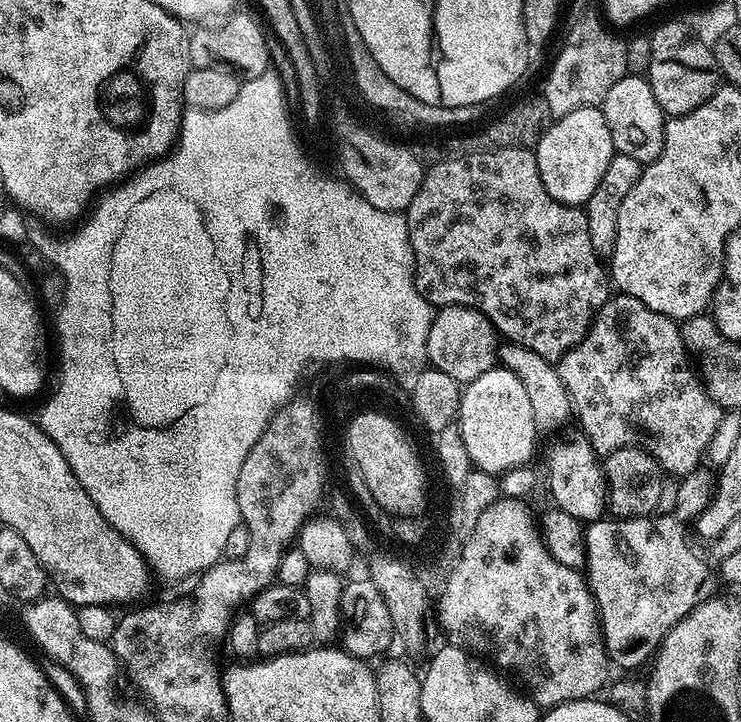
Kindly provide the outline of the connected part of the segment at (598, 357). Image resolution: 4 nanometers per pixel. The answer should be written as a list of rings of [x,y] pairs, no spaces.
[[[623,294],[613,295],[598,309],[596,315],[593,316],[592,325],[588,327],[588,333],[583,336],[571,350],[565,352],[564,355],[560,357],[556,364],[556,369],[572,399],[575,423],[580,423],[579,431],[588,437],[596,453],[607,454],[619,448],[630,448],[633,446],[645,448],[647,452],[652,453],[652,457],[660,463],[665,473],[671,474],[676,478],[701,467],[702,460],[700,460],[700,455],[707,450],[708,443],[715,438],[716,431],[720,428],[722,409],[704,393],[701,379],[690,363],[689,352],[684,348],[683,340],[680,337],[680,324],[677,323],[677,321],[670,319],[669,316],[663,316],[654,310],[650,310],[650,306],[638,302],[638,298],[630,298]]]

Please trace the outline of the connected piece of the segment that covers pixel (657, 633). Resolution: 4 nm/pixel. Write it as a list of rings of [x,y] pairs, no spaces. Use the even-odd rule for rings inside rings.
[[[653,514],[650,516],[639,516],[638,518],[601,518],[598,520],[591,521],[591,523],[587,525],[586,531],[584,533],[584,540],[587,543],[586,552],[588,554],[588,563],[586,565],[586,579],[588,581],[588,587],[592,589],[592,595],[595,596],[596,598],[597,611],[600,613],[600,630],[604,634],[604,648],[608,652],[609,661],[611,661],[611,663],[615,665],[615,667],[616,664],[620,668],[636,668],[639,666],[639,664],[644,663],[645,663],[644,665],[647,665],[649,661],[651,661],[653,657],[655,657],[660,645],[663,644],[664,636],[667,634],[667,632],[669,632],[669,630],[673,626],[675,626],[676,623],[678,623],[683,616],[693,612],[693,610],[695,610],[695,608],[698,605],[700,605],[701,602],[703,602],[703,600],[709,599],[709,597],[713,595],[714,591],[712,591],[712,587],[715,586],[717,577],[714,575],[714,572],[713,572],[714,577],[712,577],[712,572],[710,569],[707,568],[706,565],[704,565],[703,558],[700,556],[696,556],[695,550],[692,549],[690,545],[688,545],[688,536],[686,533],[684,533],[684,528],[686,528],[685,521],[678,519],[675,514]]]

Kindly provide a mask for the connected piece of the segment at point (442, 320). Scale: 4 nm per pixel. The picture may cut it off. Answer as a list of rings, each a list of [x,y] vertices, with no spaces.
[[[445,304],[433,315],[430,338],[426,338],[422,348],[428,351],[427,363],[431,367],[450,374],[461,386],[486,374],[486,370],[498,364],[498,333],[490,318],[477,308],[461,304]]]

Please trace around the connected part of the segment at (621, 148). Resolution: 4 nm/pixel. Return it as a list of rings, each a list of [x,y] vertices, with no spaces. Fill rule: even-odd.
[[[629,74],[614,85],[610,94],[606,94],[602,105],[606,126],[610,126],[612,147],[619,155],[629,156],[640,165],[657,160],[662,154],[664,145],[664,111],[658,106],[658,98],[654,98],[654,90],[650,90],[647,79],[640,74]]]

